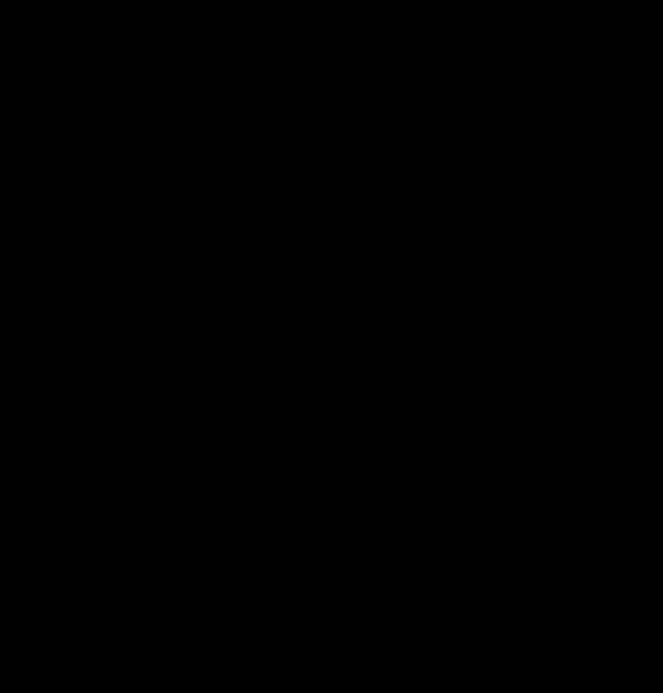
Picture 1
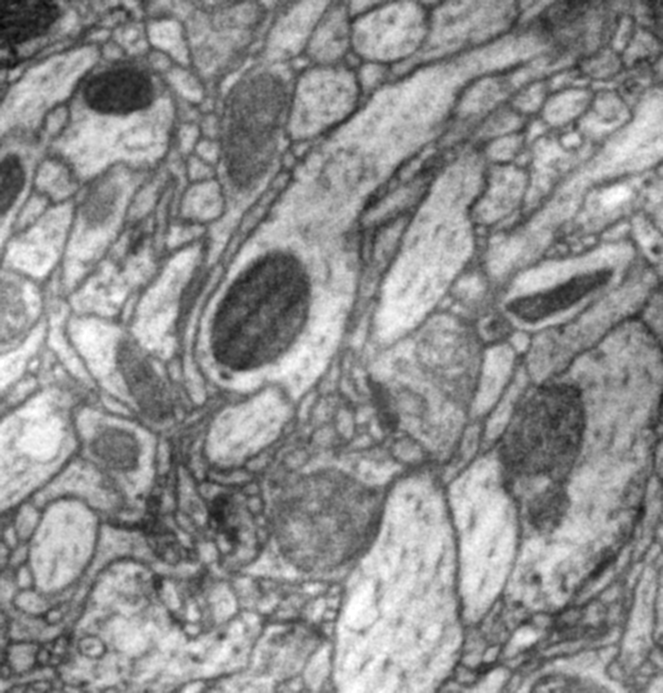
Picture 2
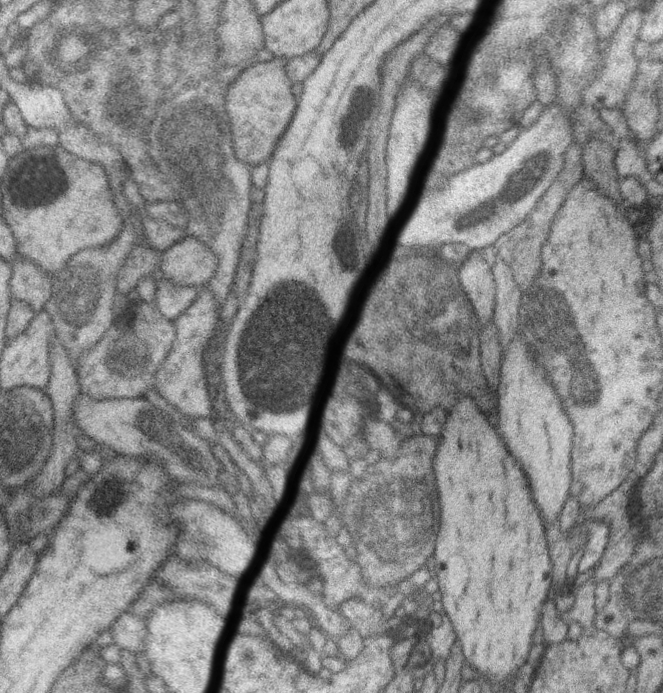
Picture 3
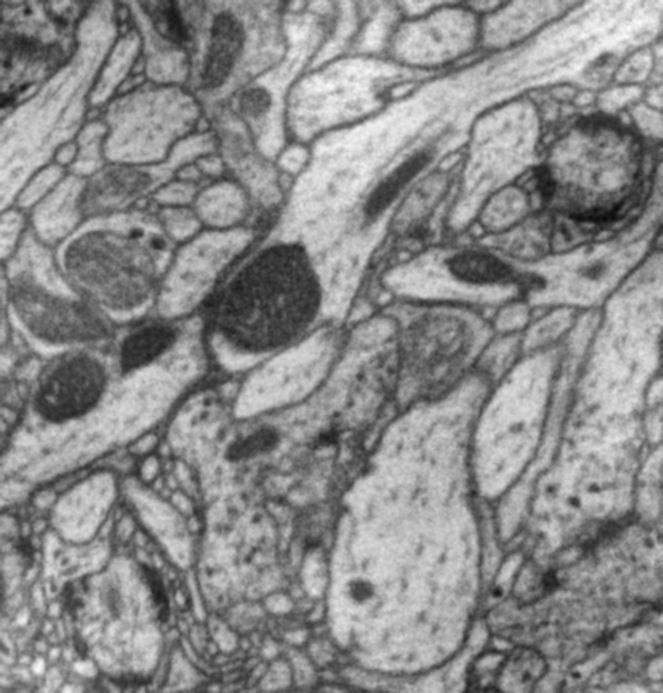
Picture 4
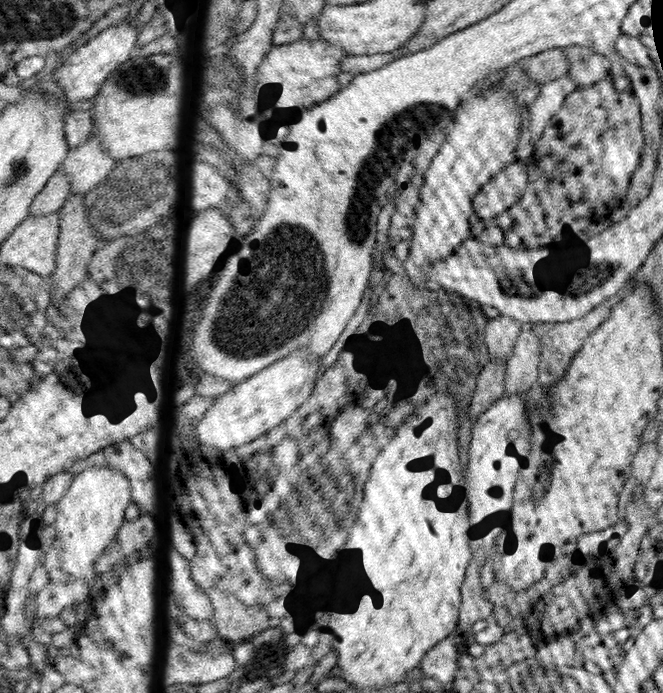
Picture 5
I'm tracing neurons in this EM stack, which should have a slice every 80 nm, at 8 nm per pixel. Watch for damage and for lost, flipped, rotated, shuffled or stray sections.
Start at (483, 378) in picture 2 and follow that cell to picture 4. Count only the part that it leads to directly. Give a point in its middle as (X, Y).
(513, 316)

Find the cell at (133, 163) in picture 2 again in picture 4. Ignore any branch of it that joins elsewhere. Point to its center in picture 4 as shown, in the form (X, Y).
(144, 123)

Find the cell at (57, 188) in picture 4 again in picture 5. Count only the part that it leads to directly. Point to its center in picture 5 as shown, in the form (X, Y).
(77, 242)

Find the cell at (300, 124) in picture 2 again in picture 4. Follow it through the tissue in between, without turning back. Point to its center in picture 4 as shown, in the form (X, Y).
(346, 92)

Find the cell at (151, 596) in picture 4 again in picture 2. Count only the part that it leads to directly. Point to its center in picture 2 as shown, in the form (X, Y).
(146, 655)

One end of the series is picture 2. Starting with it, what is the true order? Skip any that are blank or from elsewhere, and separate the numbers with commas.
2, 3, 5, 4

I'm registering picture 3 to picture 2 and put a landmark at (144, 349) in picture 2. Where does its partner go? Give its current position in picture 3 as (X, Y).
(176, 418)

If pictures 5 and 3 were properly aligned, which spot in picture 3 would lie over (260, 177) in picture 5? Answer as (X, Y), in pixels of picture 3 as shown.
(250, 234)

